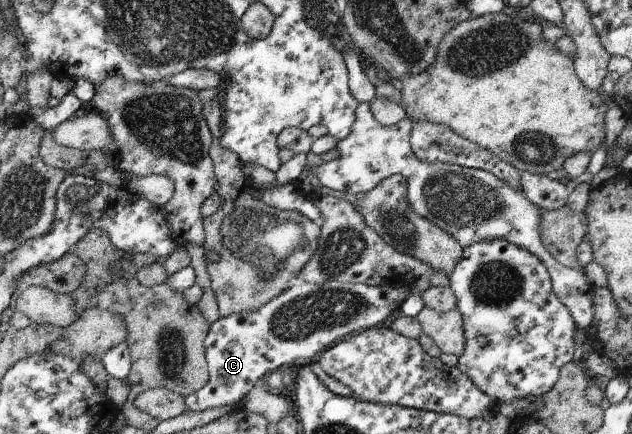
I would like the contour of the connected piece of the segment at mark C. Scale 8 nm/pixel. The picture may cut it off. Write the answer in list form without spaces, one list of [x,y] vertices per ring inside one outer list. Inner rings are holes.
[[[334,279],[314,285],[302,281],[285,289],[257,310],[220,317],[212,324],[204,341],[209,380],[204,387],[184,397],[186,410],[199,412],[211,407],[236,405],[268,372],[278,368],[303,365],[316,353],[333,346],[340,337],[344,339],[354,333],[382,325],[410,295],[411,285],[369,286],[360,283],[342,283]]]

